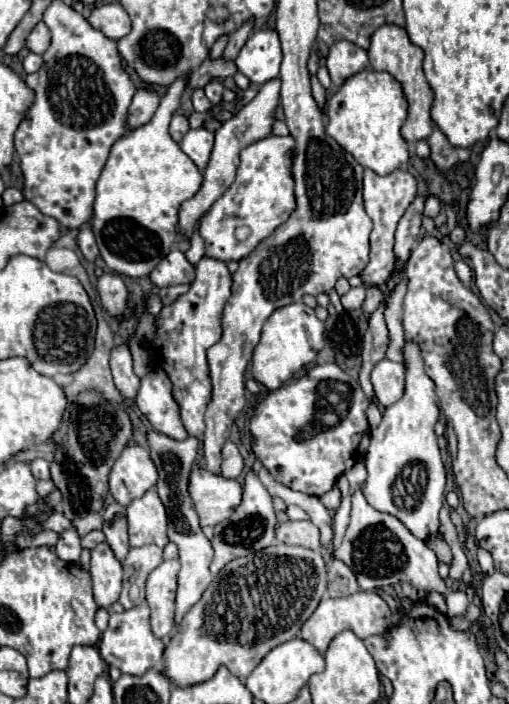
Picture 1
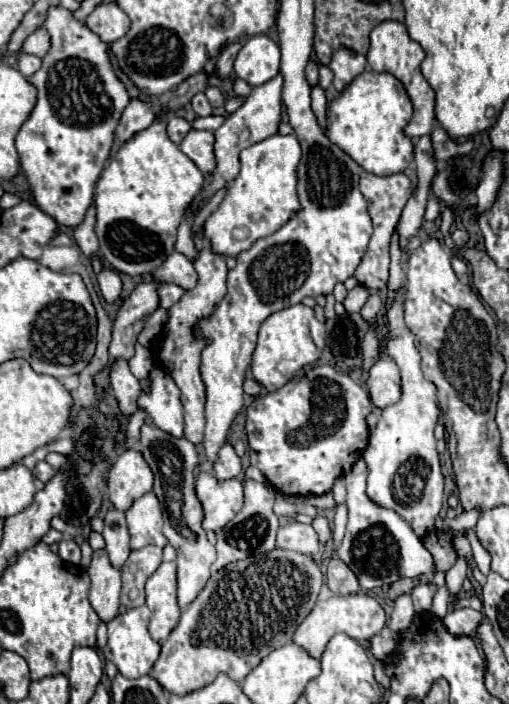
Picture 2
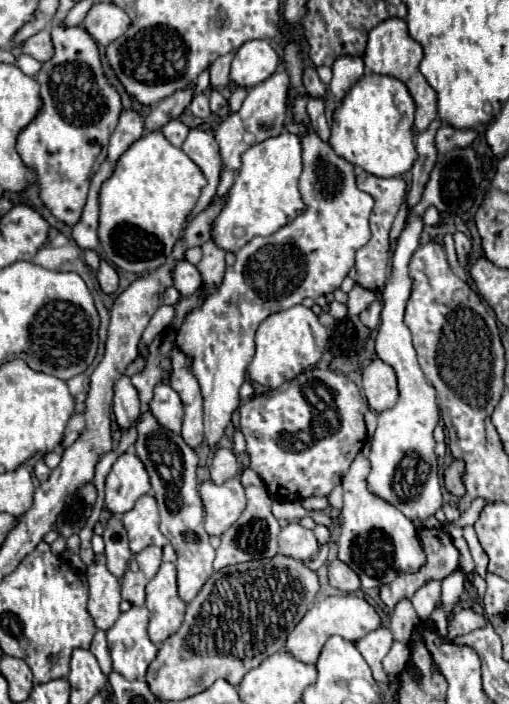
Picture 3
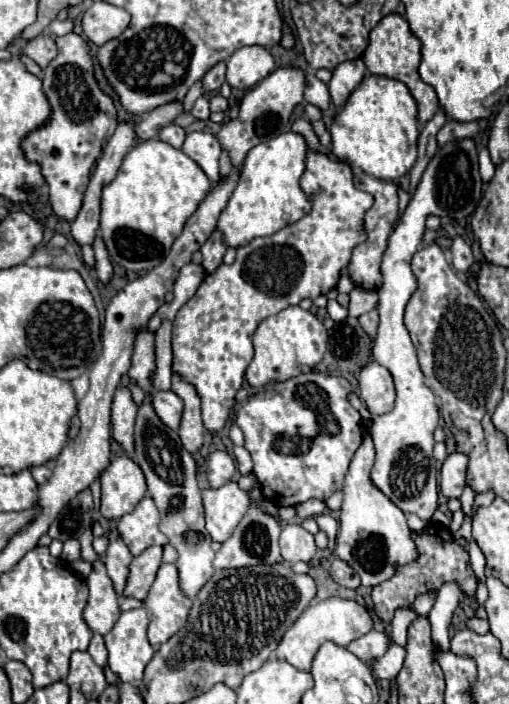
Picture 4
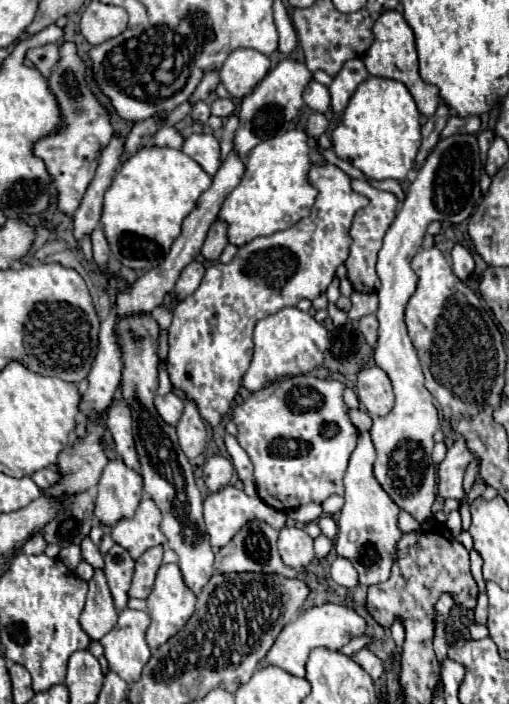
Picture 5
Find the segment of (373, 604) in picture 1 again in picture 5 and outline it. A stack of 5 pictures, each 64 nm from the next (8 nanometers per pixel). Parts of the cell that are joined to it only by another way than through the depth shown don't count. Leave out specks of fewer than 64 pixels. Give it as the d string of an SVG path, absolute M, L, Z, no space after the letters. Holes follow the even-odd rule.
M324 604L324 606L314 606L306 612L302 612L292 624L284 626L280 636L274 640L272 648L268 650L268 656L264 658L264 666L278 666L290 672L292 676L304 676L304 664L308 660L308 654L314 648L328 648L328 650L340 650L344 644L348 644L352 638L362 636L366 630L366 622L348 606L338 606L338 604Z

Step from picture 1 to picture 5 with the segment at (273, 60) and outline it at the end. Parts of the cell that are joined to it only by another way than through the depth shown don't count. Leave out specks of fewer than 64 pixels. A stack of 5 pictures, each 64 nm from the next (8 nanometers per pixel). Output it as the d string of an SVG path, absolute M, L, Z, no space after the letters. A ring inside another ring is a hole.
M252 48L234 50L220 68L220 82L232 98L244 98L268 74L270 60Z

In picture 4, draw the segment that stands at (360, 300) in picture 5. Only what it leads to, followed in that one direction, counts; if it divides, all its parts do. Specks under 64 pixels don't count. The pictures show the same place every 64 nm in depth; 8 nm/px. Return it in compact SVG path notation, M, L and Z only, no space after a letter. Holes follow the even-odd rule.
M354 288L350 292L350 306L348 306L348 312L350 316L358 318L362 316L364 312L370 312L378 306L378 294L376 292L370 292L370 290L362 290L362 288Z

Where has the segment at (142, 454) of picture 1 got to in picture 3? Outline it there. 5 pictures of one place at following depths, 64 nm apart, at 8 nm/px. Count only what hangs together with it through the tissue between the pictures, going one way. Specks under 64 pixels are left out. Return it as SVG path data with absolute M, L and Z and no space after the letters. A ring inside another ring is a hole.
M126 452L118 456L112 470L106 476L106 510L114 516L122 516L132 510L136 500L150 492L150 478L144 464L136 454Z

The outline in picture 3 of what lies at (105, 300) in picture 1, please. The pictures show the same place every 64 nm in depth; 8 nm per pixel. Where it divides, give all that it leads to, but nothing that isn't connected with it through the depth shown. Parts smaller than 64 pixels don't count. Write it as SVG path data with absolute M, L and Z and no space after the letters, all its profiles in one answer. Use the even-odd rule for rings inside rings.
M100 254L100 268L98 268L98 282L100 282L100 288L106 292L106 294L112 294L116 292L118 288L118 274L116 270L102 258Z

